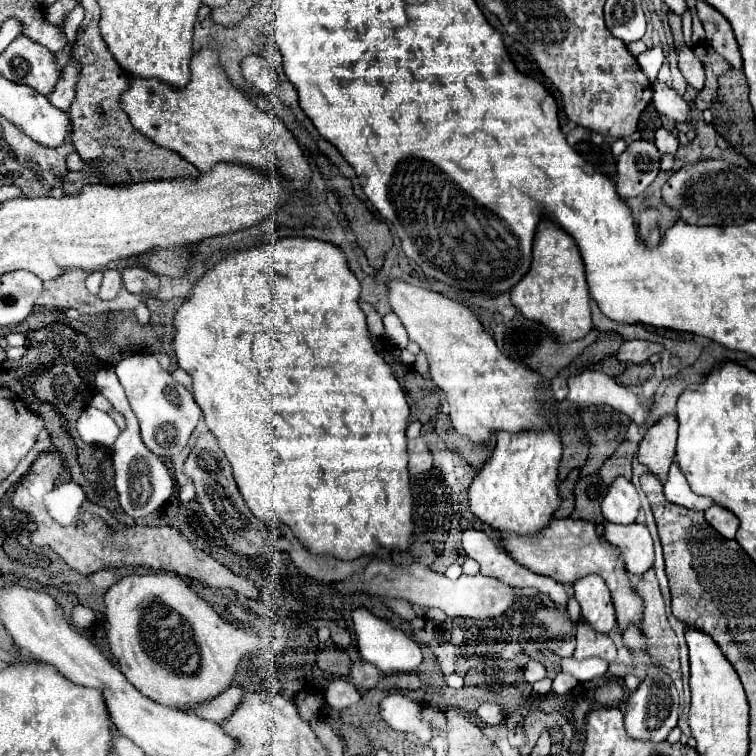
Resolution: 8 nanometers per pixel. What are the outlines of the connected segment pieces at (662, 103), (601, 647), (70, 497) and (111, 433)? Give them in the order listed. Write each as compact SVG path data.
M654 83L652 93L654 93L652 103L660 115L664 115L672 121L688 121L690 119L690 107L666 83Z
M580 621L580 627L576 631L576 639L578 639L578 645L576 645L576 651L574 651L576 659L600 657L608 663L612 663L616 659L614 641L608 635L594 631L586 621Z
M68 481L54 487L46 507L60 525L72 525L78 517L78 507L84 499L86 499L84 491L76 483Z
M86 407L82 411L82 415L76 421L76 429L86 445L100 447L112 447L112 443L120 435L120 429L114 423L114 419L108 413L98 411L94 407Z

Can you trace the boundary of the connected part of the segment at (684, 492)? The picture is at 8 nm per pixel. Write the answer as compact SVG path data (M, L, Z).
M674 461L670 471L668 471L668 477L666 477L666 483L664 483L664 495L670 503L674 505L680 505L680 507L686 507L686 509L700 509L700 511L706 511L708 507L714 505L712 499L708 497L700 497L696 495L690 487L688 487L688 481L686 477L682 475L678 463Z

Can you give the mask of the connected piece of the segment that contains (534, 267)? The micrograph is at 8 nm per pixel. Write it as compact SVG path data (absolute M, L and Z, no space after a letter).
M548 217L538 223L530 269L512 287L510 299L526 319L546 323L546 327L552 329L560 341L566 341L566 343L576 341L592 329L592 317L590 317L590 305L588 305L590 293L588 293L584 263L582 263L578 245L562 227L558 227Z

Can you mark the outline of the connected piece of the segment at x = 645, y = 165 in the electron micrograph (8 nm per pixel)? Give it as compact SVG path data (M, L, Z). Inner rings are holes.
M632 141L616 161L616 189L622 199L640 195L660 171L660 153L654 143Z

